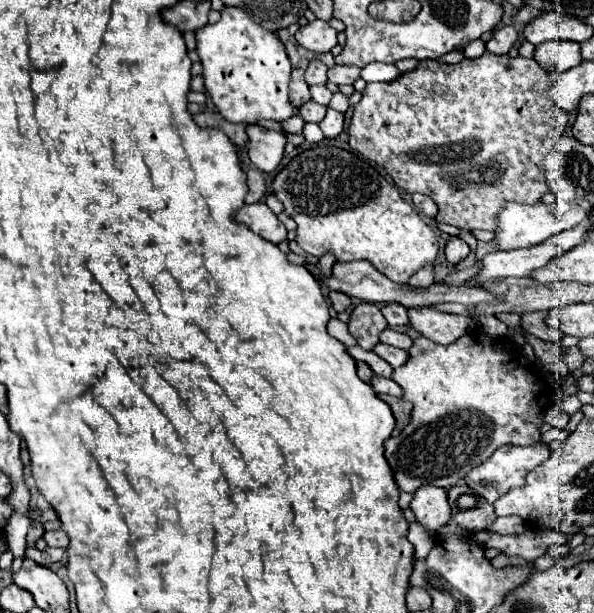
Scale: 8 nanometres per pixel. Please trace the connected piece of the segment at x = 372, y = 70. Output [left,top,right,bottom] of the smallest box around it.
[361,62,399,82]

